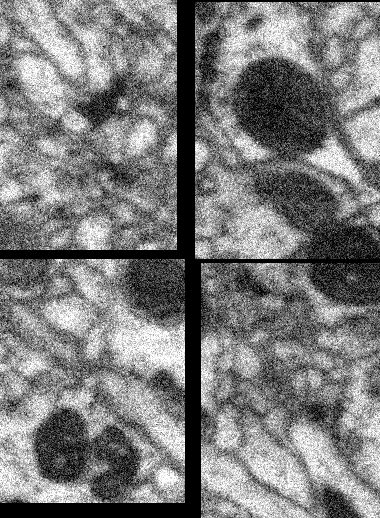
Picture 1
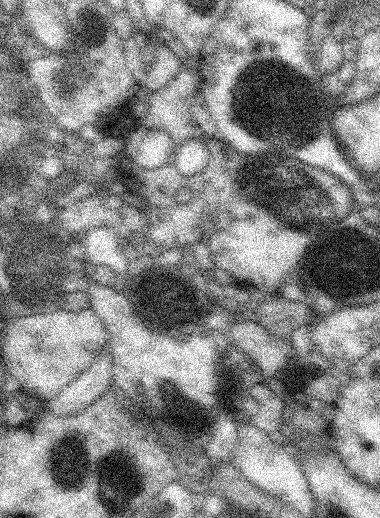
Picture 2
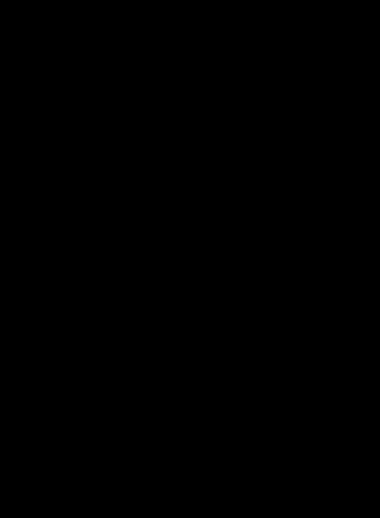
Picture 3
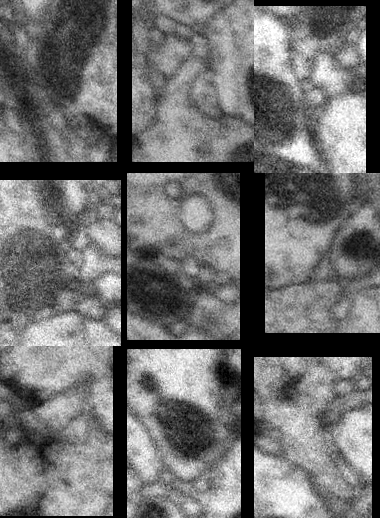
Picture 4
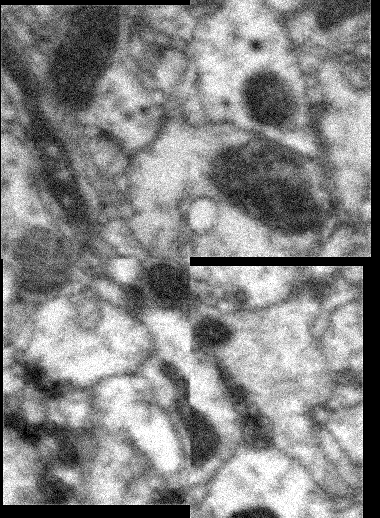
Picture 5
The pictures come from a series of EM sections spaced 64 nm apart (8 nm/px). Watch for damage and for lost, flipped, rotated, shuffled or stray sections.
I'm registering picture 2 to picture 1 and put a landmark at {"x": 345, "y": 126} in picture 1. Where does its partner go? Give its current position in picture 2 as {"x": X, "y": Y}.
{"x": 341, "y": 125}

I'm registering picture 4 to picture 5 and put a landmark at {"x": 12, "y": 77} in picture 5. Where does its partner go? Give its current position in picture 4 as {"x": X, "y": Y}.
{"x": 1, "y": 62}

